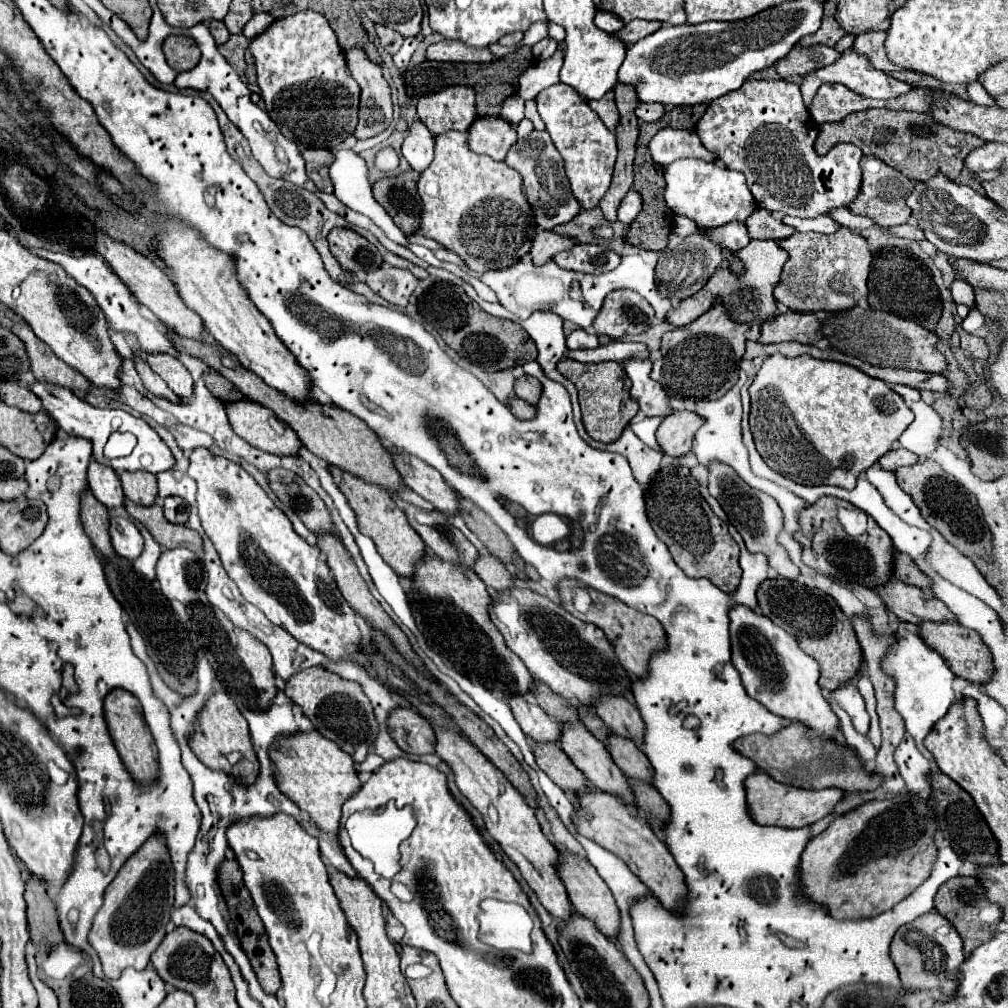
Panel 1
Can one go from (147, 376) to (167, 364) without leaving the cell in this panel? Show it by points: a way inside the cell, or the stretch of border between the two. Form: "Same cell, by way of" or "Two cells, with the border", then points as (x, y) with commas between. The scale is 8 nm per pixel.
Two cells, with the border (144, 356), (149, 367), (157, 375), (160, 375), (161, 379), (169, 386), (169, 389), (181, 399)

